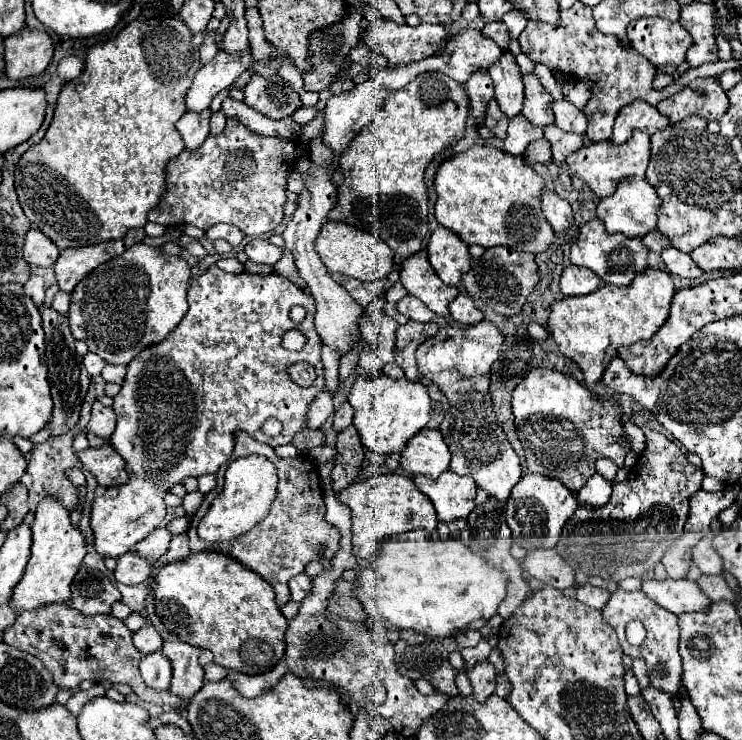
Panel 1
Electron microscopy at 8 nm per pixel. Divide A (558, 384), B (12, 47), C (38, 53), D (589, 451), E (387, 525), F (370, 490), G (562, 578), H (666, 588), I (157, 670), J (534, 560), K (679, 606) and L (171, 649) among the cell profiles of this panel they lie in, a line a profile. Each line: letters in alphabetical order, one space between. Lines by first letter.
A D
B C
E F
G J
H K
I
L

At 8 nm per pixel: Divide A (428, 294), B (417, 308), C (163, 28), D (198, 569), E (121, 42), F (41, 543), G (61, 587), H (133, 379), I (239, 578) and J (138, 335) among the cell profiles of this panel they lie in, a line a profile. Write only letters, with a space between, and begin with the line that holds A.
A
B
C E
D I
F G
H
J

